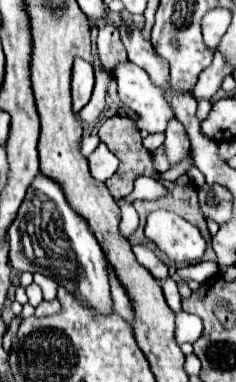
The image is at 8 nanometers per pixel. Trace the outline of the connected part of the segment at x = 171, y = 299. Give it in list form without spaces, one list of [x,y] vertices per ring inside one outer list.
[[[168,276],[168,278],[164,278],[164,280],[160,282],[160,286],[162,286],[162,290],[164,290],[164,296],[166,296],[168,306],[170,306],[174,312],[178,312],[178,310],[180,310],[180,294],[178,294],[176,282]]]

